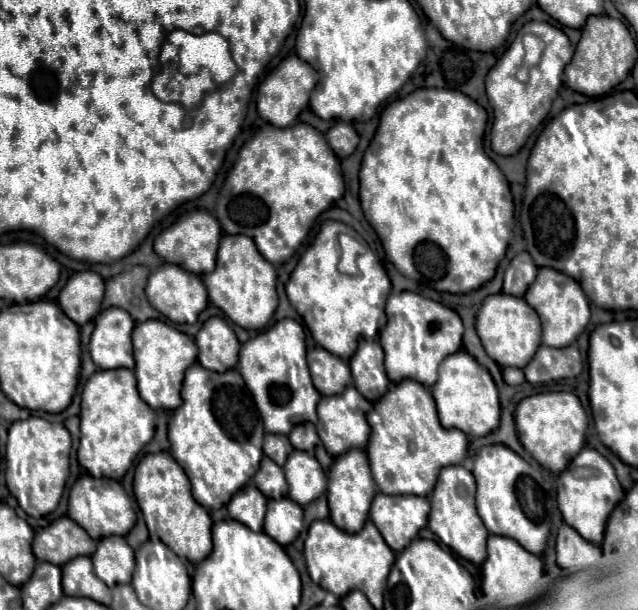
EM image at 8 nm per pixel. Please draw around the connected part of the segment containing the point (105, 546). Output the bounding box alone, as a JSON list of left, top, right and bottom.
[91,536,135,588]

